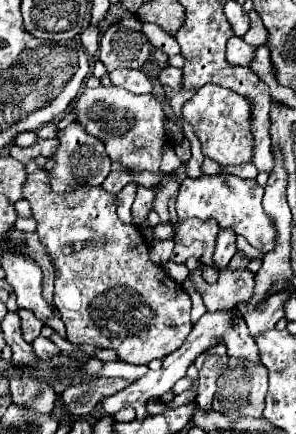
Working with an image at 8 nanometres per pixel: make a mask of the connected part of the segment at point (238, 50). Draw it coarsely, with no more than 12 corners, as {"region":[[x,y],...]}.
{"region":[[233,36],[227,42],[231,66],[251,66],[255,46]]}

